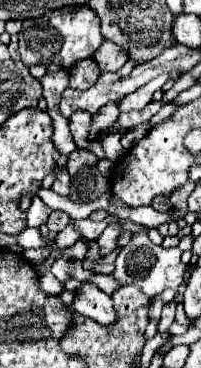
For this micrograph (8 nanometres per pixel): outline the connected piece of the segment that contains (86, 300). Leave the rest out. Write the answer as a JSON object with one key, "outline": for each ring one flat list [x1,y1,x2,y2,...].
{"outline":[[83,283,79,289,75,289,75,299,71,307,75,313,95,319,103,325,109,325,115,321,111,297,103,293,95,283]]}

